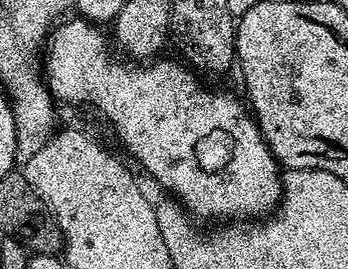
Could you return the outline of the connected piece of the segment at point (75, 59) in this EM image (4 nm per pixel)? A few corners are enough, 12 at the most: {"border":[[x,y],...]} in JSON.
{"border":[[59,23],[55,101],[94,103],[191,217],[258,218],[280,165],[230,92],[178,58],[121,64]]}

